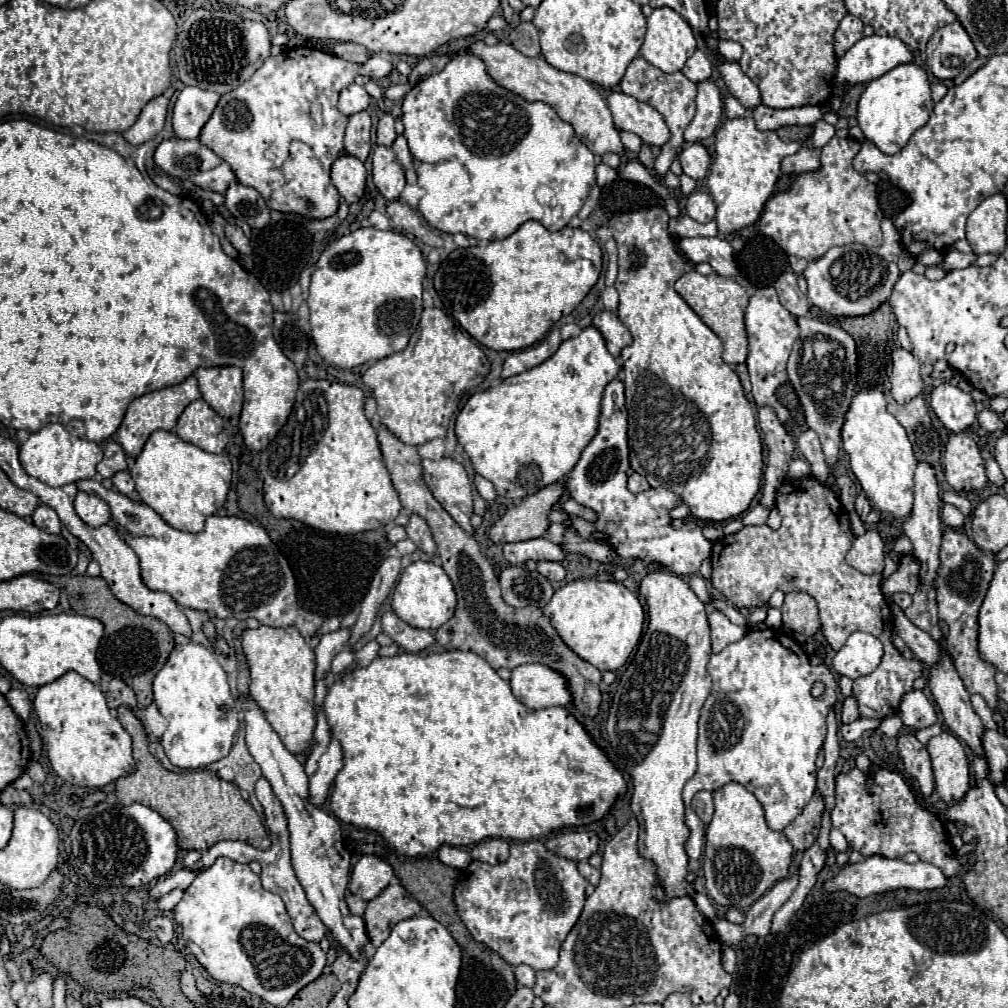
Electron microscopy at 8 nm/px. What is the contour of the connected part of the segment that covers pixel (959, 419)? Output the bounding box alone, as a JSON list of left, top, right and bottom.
[930,382,976,432]

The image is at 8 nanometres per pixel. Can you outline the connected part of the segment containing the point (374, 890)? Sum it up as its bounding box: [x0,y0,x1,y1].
[350,856,394,900]

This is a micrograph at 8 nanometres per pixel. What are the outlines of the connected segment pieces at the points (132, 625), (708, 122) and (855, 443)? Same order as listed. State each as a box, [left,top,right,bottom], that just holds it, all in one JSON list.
[[64,576,174,708],[684,80,722,144],[842,390,918,520]]

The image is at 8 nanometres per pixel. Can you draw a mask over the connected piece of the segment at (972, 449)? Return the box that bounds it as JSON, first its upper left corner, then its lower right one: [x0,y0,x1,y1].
[944,434,986,492]

